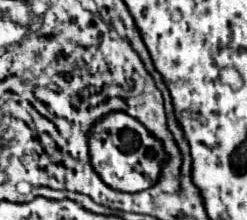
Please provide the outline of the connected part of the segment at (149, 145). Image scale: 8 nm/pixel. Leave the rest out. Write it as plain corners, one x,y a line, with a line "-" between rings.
112,111
98,119
88,133
90,163
98,177
116,191
136,193
152,187
160,177
160,165
166,159
162,143
148,129
124,111

